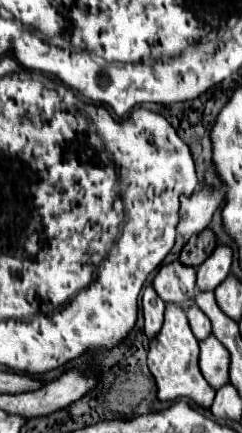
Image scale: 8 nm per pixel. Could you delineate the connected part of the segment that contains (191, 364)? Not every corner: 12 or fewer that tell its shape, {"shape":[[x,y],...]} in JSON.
{"shape":[[166,305],[148,369],[160,401],[210,409],[198,341],[178,305]]}

